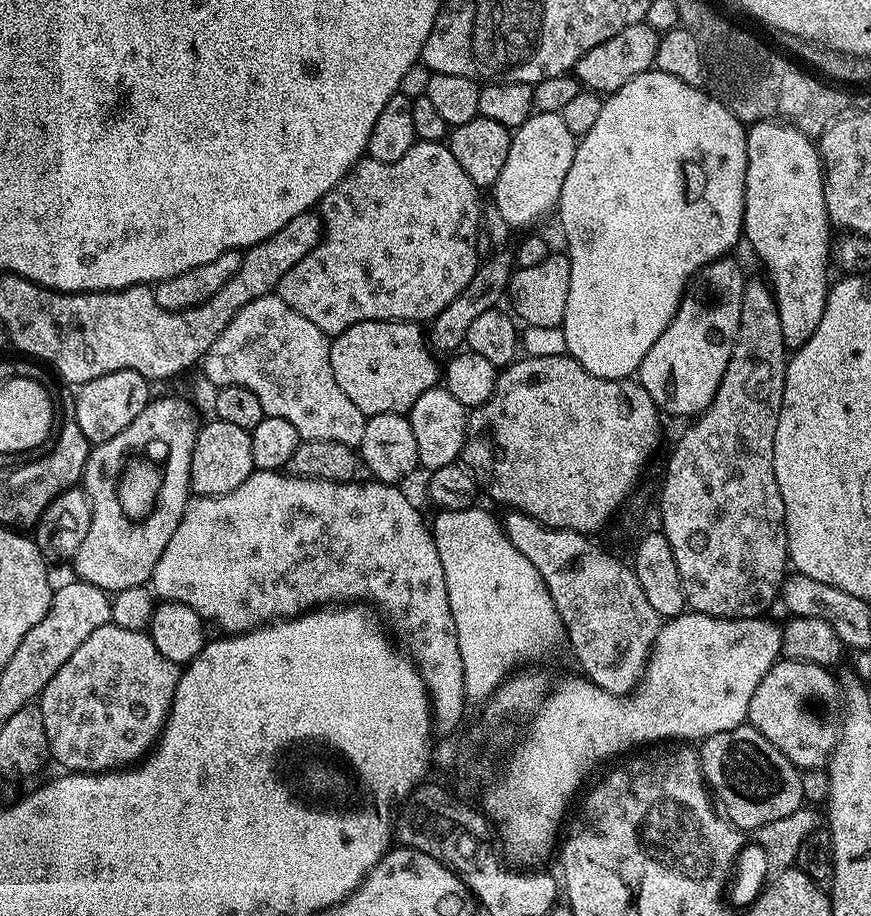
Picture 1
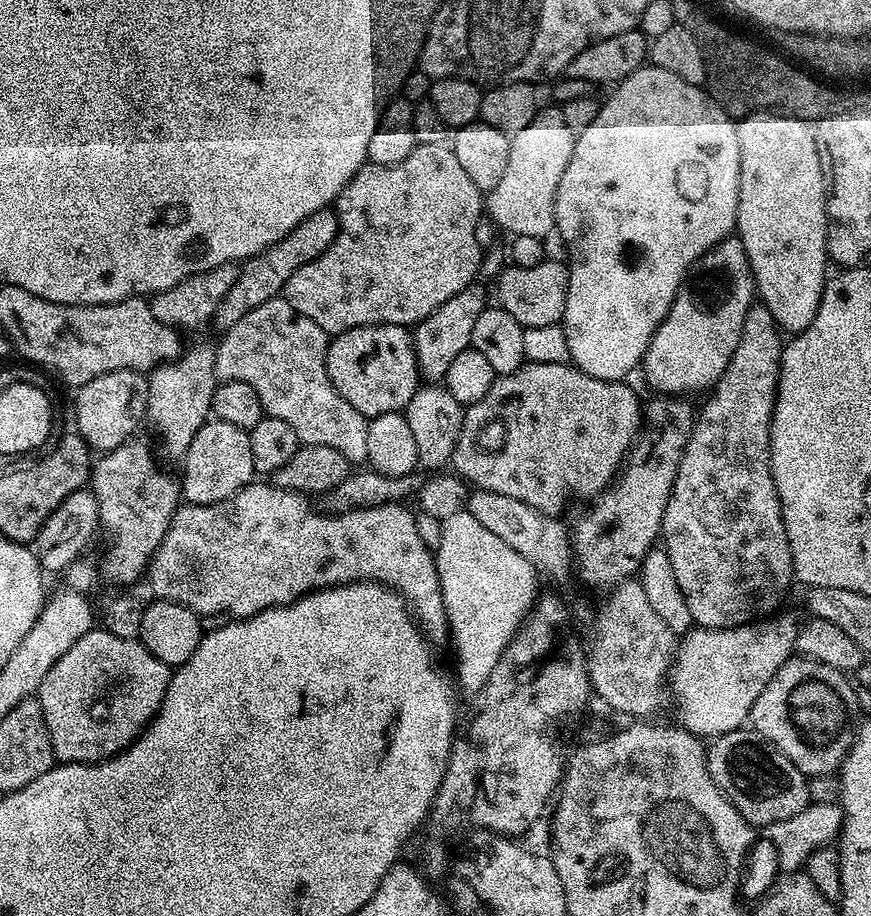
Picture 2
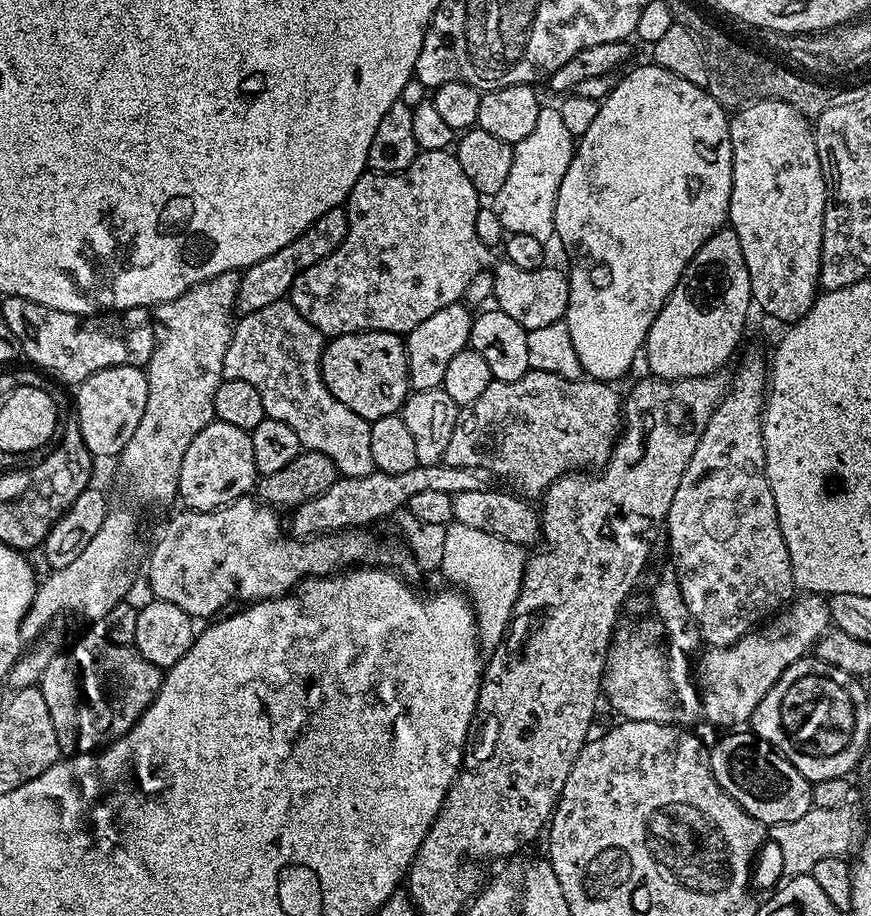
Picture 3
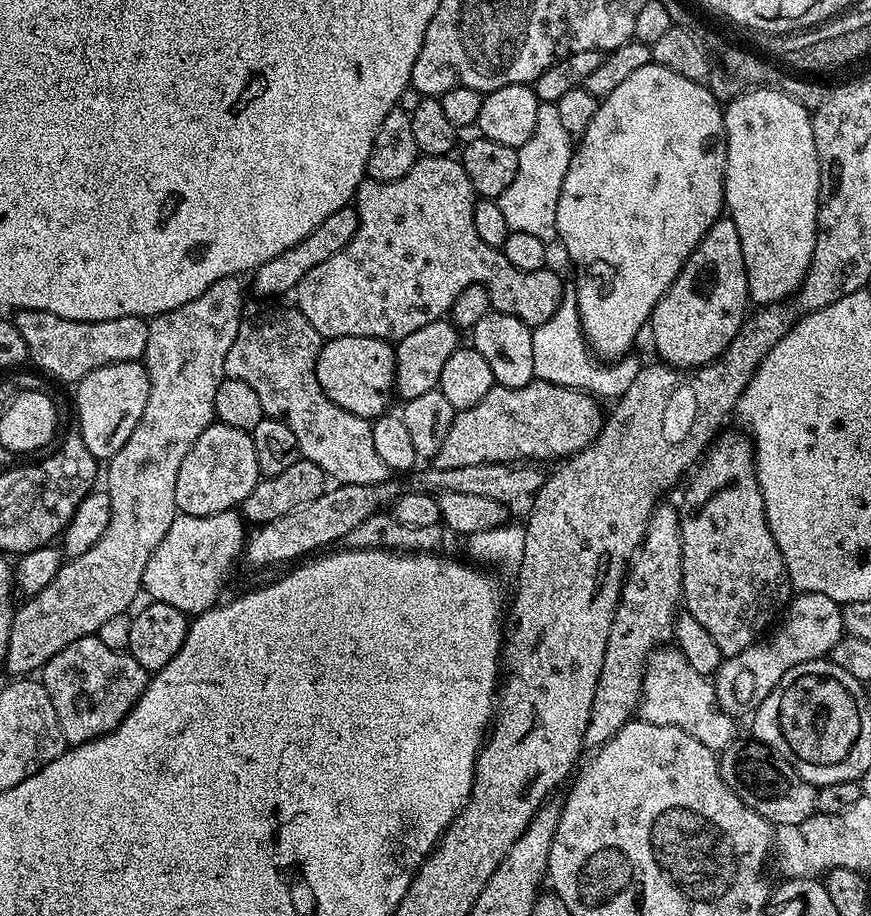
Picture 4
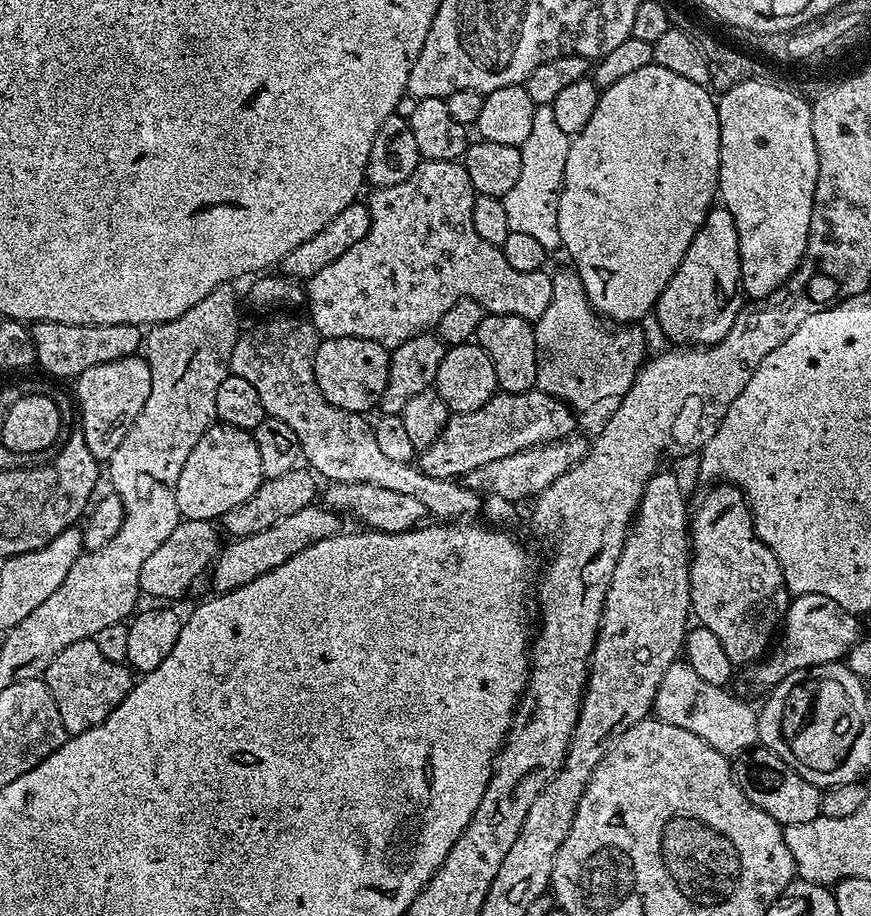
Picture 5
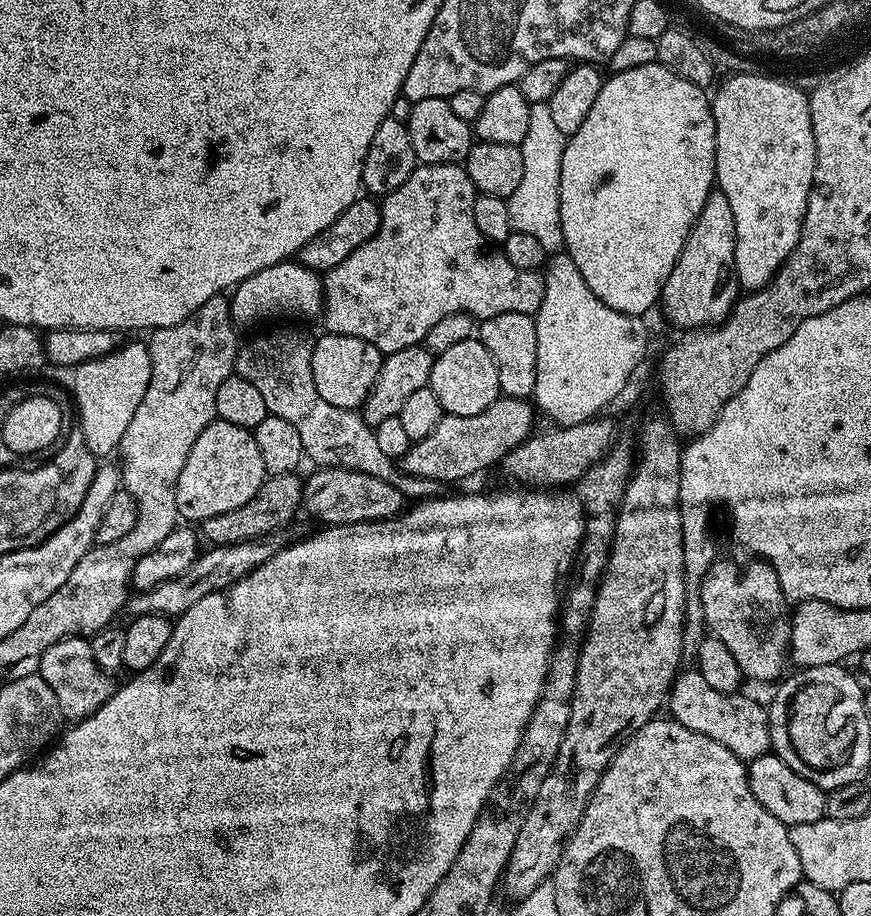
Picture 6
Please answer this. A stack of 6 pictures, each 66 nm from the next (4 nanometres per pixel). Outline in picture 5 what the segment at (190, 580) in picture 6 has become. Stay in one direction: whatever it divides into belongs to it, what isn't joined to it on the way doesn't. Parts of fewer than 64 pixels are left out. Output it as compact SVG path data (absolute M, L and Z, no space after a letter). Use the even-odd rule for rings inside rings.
M309 506L298 510L298 514L290 514L290 518L282 518L270 530L262 530L258 534L241 536L233 539L219 549L214 563L211 565L212 584L217 593L232 592L235 588L246 586L246 582L254 582L262 574L276 568L282 562L301 552L306 546L310 546L319 540L325 540L337 535L341 531L341 517L335 512L329 511L323 506Z

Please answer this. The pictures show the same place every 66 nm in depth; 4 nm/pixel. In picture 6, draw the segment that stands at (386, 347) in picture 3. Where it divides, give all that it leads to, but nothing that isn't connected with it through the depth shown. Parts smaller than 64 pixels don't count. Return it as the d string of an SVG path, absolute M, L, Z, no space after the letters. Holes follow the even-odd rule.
M328 332L312 346L314 386L318 386L318 394L322 394L330 406L359 409L365 398L372 393L381 363L382 353L362 338Z

